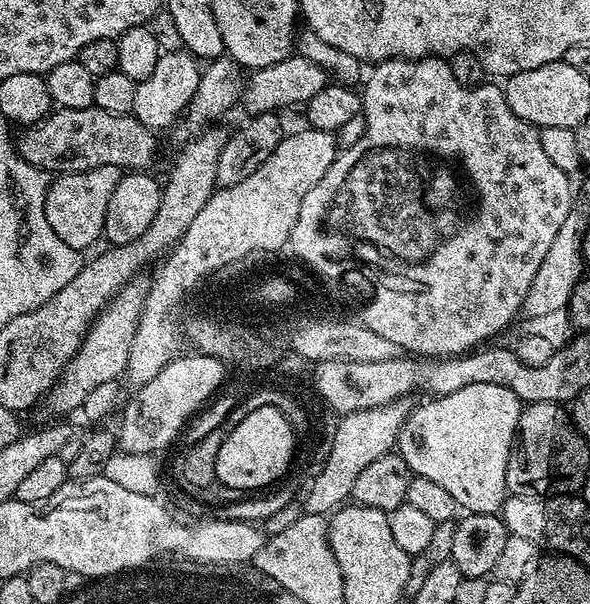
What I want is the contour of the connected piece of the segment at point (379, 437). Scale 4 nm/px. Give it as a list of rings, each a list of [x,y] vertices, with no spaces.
[[[410,396],[398,397],[397,400],[385,403],[381,407],[344,413],[338,418],[331,454],[328,455],[323,470],[313,477],[313,483],[307,489],[307,498],[302,498],[301,501],[308,514],[327,515],[340,508],[351,497],[353,483],[357,483],[361,471],[365,471],[369,463],[381,459],[381,455],[396,448],[403,422],[413,408],[411,400]]]

